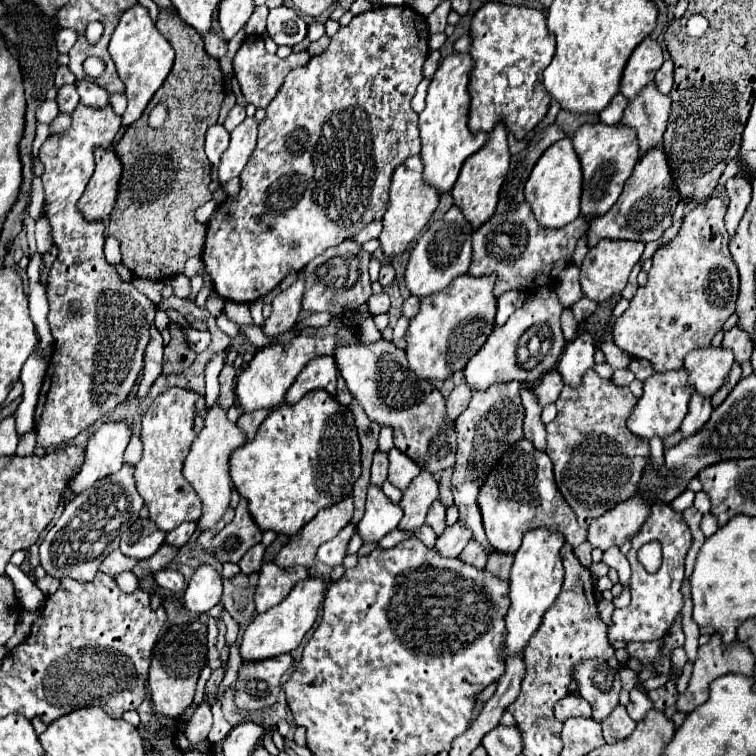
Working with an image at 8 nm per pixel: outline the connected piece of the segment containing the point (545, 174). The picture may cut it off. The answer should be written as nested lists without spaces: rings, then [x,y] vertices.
[[[563,138],[549,146],[543,156],[537,160],[535,168],[529,174],[529,180],[525,184],[525,200],[531,206],[537,222],[545,228],[561,228],[573,222],[579,214],[579,202],[581,202],[581,166],[579,156],[575,154],[571,138]]]

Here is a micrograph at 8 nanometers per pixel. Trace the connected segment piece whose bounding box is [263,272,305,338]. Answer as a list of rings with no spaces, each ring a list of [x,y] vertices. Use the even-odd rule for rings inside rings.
[[[301,272],[297,276],[297,280],[273,300],[273,304],[271,304],[273,312],[263,324],[263,332],[269,338],[275,338],[275,336],[287,332],[291,326],[295,326],[297,314],[301,312],[303,292],[305,292],[305,272]]]

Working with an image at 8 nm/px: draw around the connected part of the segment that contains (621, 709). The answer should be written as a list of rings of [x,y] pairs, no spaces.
[[[621,704],[601,722],[601,726],[603,726],[603,738],[607,744],[619,742],[635,730],[635,722],[629,718],[625,706],[621,706]]]

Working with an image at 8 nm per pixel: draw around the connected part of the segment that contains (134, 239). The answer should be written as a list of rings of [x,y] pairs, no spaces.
[[[161,10],[155,26],[175,50],[171,74],[151,100],[165,102],[167,118],[161,128],[149,128],[145,124],[147,114],[143,114],[115,144],[115,152],[123,162],[123,176],[119,198],[111,212],[109,236],[121,242],[123,264],[135,276],[165,280],[183,274],[185,262],[203,250],[205,226],[195,220],[195,210],[213,198],[207,188],[211,164],[207,162],[203,140],[207,128],[217,122],[225,88],[217,60],[205,52],[201,36],[191,26],[171,10]]]

